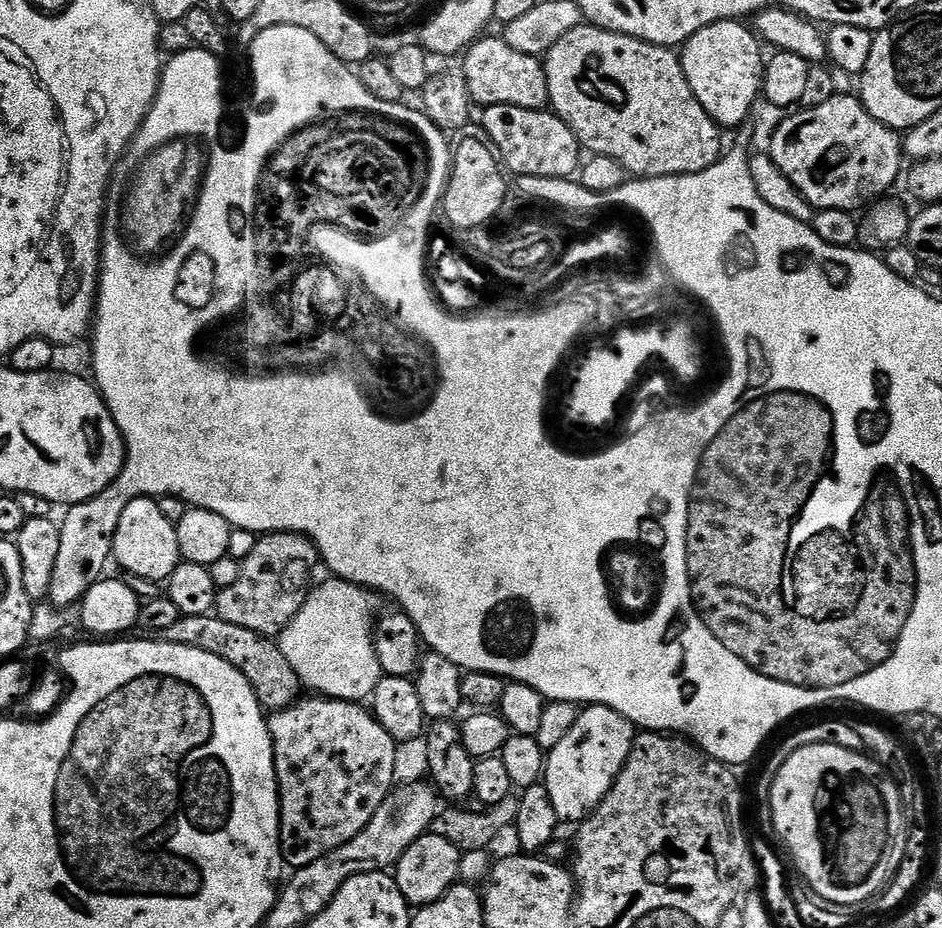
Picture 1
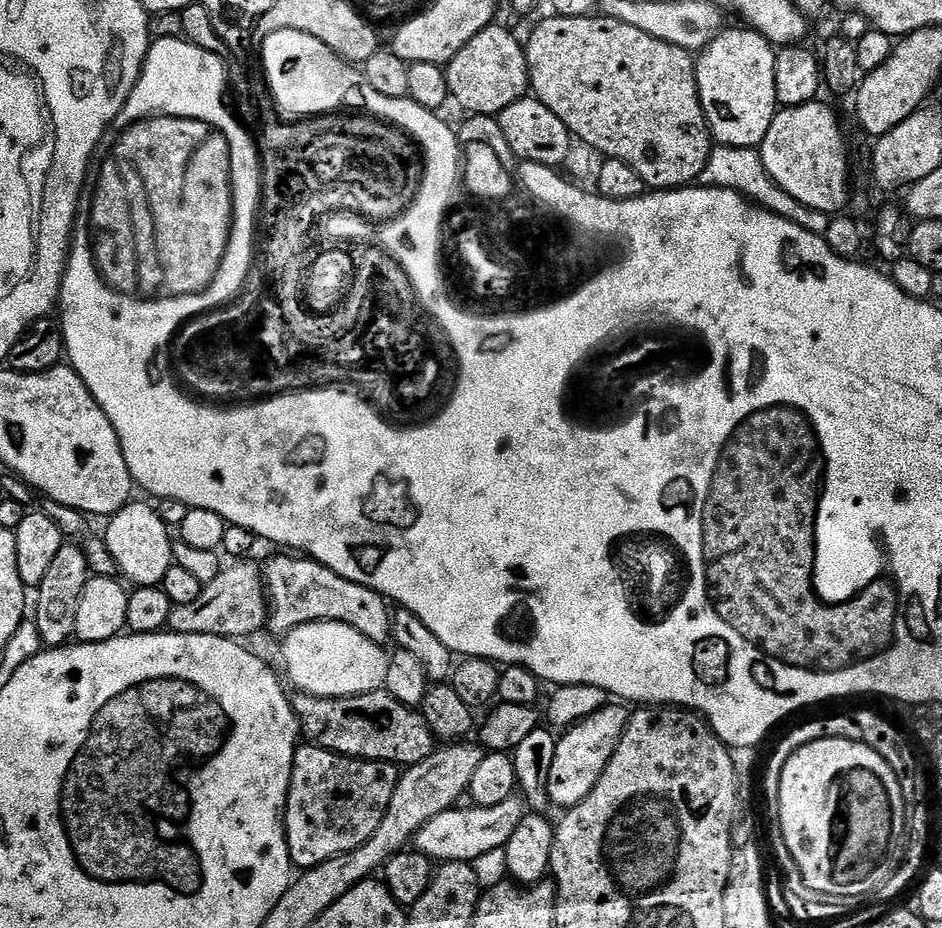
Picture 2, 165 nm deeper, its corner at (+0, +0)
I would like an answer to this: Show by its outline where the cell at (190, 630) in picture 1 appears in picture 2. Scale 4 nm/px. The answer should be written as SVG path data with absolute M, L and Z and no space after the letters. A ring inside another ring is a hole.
M377 690L357 696L315 696L309 692L297 691L291 697L291 702L303 739L318 748L336 752L339 756L353 756L355 760L381 760L397 766L411 766L430 758L430 754L438 747L436 735L426 722L423 711L398 702L387 690Z

